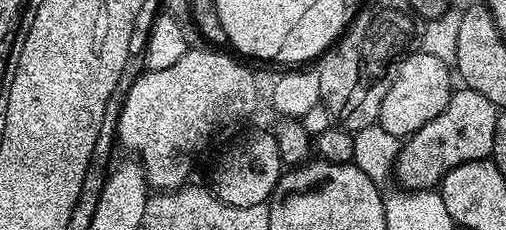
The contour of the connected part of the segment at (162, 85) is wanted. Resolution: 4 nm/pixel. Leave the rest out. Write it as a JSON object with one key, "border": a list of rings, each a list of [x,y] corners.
{"border":[[[216,47],[189,48],[178,63],[141,72],[130,87],[120,108],[118,141],[138,158],[153,190],[181,188],[191,178],[188,176],[192,173],[192,164],[207,147],[208,140],[219,129],[255,111],[260,97],[255,75],[243,65],[243,60],[224,52],[228,51]]]}

